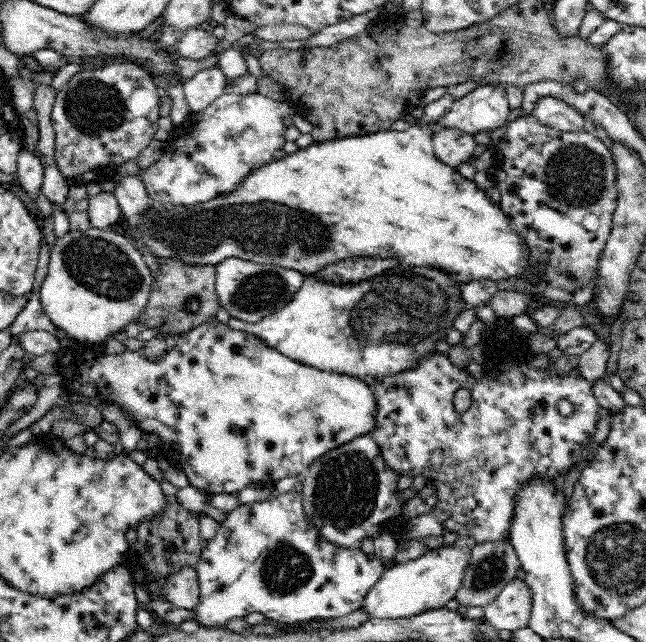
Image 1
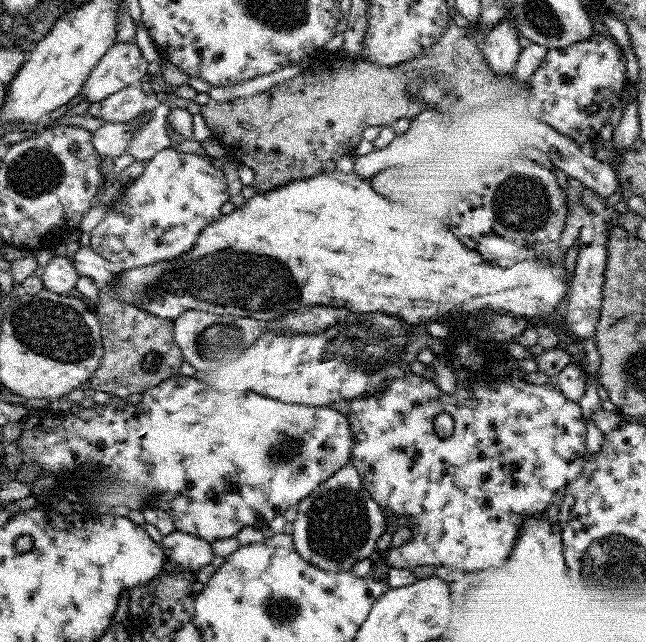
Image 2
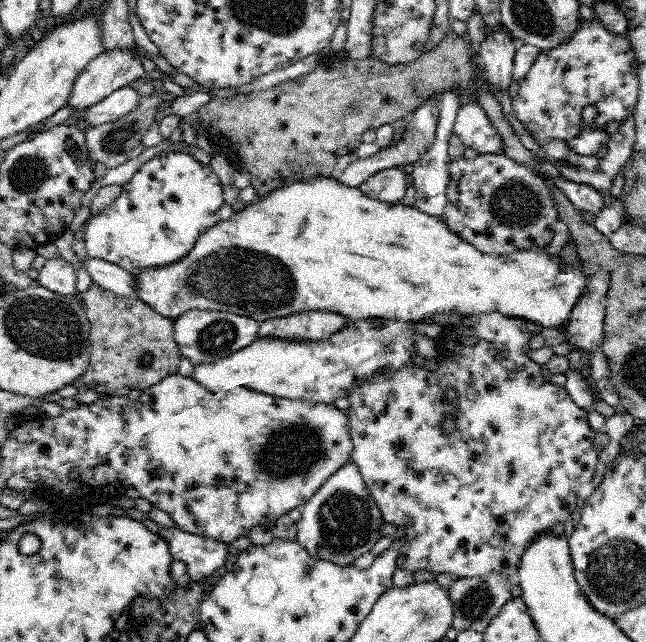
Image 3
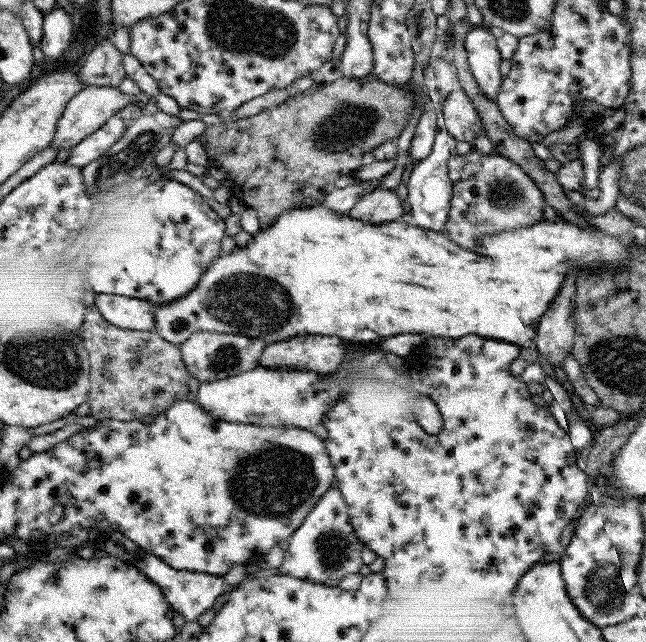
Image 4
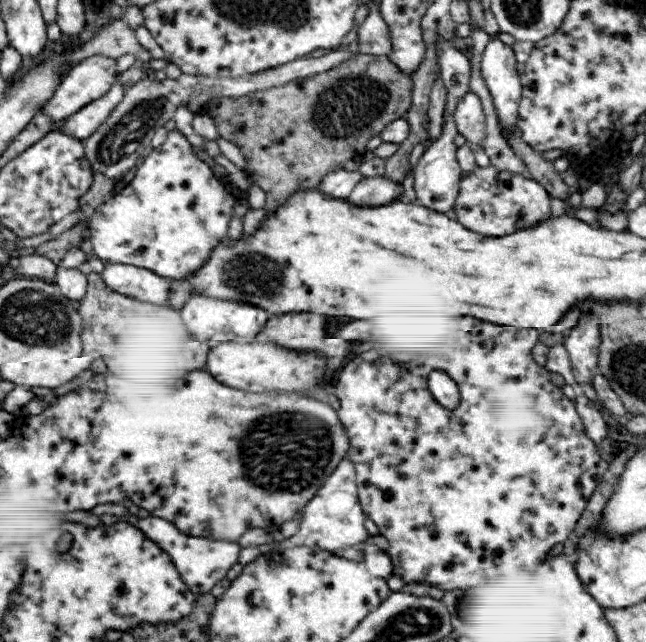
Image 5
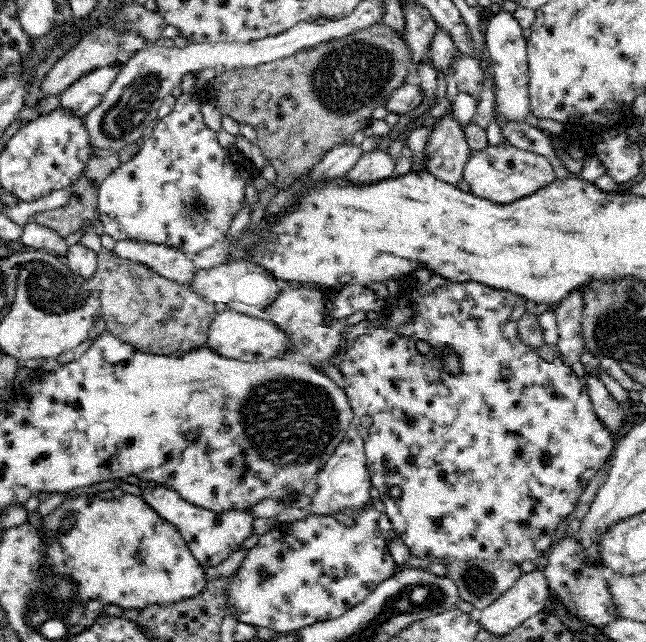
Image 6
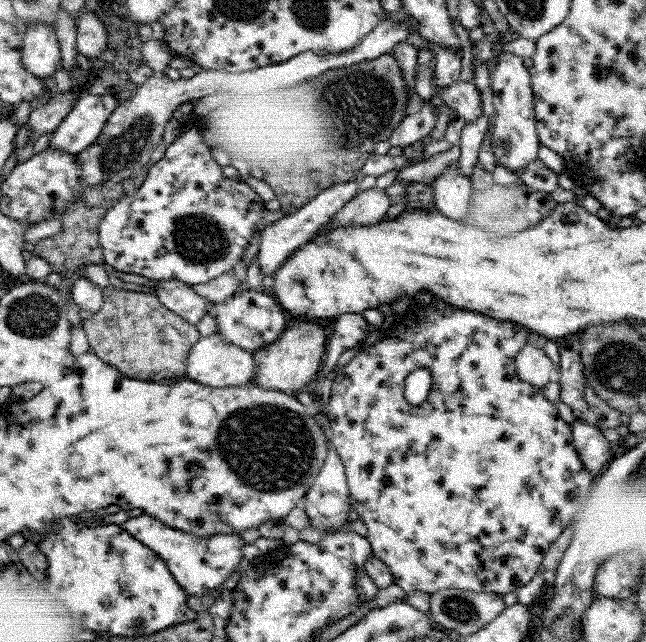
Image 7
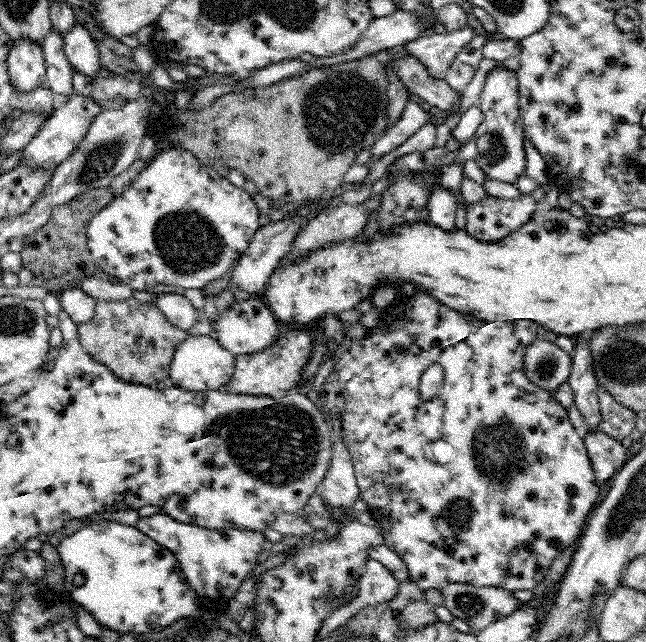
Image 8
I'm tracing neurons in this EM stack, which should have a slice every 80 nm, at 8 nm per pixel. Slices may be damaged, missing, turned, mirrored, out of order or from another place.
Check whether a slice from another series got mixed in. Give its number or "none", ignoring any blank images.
none

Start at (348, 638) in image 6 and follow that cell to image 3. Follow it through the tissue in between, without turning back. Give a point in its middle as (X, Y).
(403, 621)

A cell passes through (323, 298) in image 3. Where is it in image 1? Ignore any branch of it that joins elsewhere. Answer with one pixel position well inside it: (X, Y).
(386, 195)

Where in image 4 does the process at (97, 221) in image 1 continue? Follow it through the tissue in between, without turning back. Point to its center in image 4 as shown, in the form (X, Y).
(68, 314)

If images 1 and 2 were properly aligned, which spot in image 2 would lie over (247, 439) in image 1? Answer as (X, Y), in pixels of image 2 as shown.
(234, 482)

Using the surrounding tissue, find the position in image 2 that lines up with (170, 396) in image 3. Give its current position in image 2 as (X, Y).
(174, 396)

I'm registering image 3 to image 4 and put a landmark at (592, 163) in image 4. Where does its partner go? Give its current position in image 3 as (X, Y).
(603, 178)

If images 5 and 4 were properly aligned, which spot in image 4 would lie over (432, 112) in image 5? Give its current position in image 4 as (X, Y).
(424, 131)

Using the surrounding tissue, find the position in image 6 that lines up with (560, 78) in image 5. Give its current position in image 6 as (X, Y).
(567, 45)

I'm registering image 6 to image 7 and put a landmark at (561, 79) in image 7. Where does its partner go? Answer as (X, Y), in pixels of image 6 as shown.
(557, 47)

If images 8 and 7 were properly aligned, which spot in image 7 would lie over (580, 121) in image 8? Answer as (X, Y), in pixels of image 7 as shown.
(593, 118)

